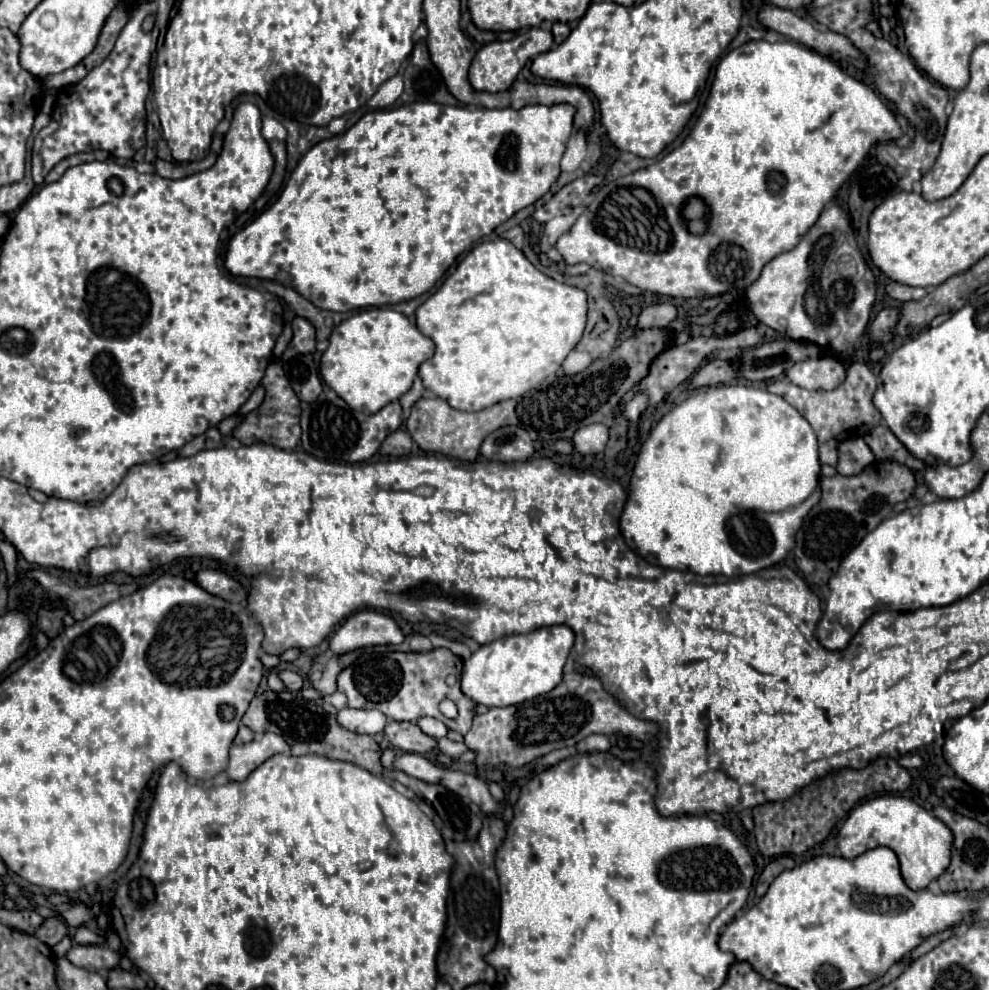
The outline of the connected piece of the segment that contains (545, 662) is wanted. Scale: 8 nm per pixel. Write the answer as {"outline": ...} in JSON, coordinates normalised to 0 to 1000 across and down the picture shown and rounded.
{"outline":[[[573,631],[545,633],[539,639],[513,641],[486,652],[470,670],[466,698],[484,712],[513,714],[555,700],[569,686],[569,672],[577,660],[581,641]]]}

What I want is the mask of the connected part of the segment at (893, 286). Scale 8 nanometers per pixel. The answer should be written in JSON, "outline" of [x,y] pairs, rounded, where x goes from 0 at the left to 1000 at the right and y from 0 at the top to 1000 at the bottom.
{"outline":[[[899,286],[899,288],[895,290],[895,294],[897,294],[899,300],[903,300],[903,302],[907,302],[907,304],[911,304],[911,306],[929,304],[929,302],[933,302],[933,300],[937,298],[935,292],[931,292],[931,290],[921,290],[921,288],[913,288],[913,286]]]}

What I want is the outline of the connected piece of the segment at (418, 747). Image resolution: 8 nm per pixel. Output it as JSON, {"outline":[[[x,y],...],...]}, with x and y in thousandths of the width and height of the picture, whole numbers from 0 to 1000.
{"outline":[[[395,728],[389,734],[389,742],[395,748],[395,753],[399,757],[405,757],[405,759],[416,759],[416,761],[430,763],[430,761],[442,757],[442,746],[430,742],[420,730]]]}

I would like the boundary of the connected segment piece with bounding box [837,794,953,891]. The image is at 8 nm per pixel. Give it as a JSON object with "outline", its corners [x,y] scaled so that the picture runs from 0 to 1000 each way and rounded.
{"outline":[[[909,802],[890,803],[872,810],[858,821],[856,829],[848,837],[846,852],[850,864],[856,868],[862,868],[889,854],[903,858],[909,866],[911,884],[917,896],[931,900],[937,898],[937,894],[945,890],[956,876],[960,876],[960,856],[964,856],[964,841],[941,818],[927,813],[925,809]]]}

